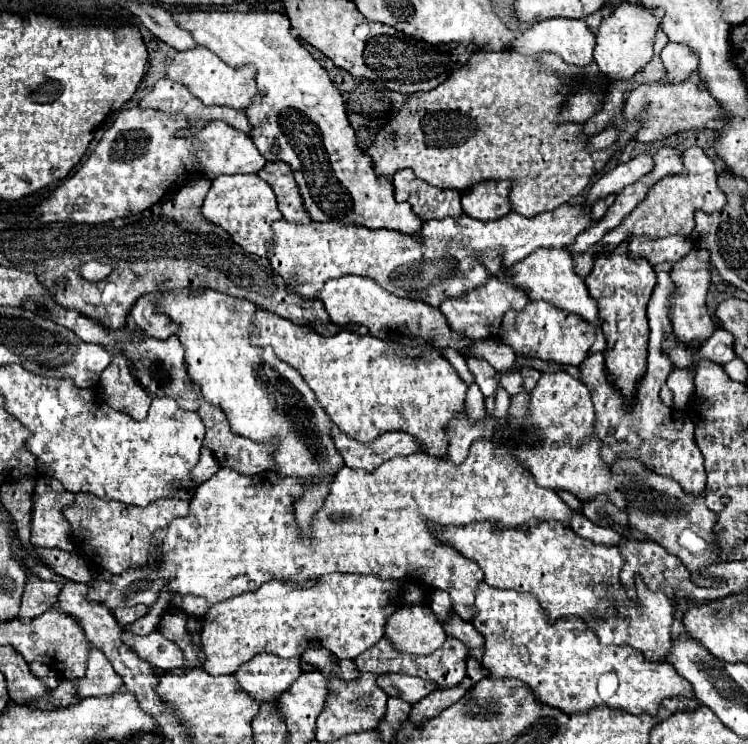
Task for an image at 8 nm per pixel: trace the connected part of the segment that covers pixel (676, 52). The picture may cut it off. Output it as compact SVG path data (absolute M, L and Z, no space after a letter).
M667 43L663 47L661 61L665 65L665 79L663 79L665 85L679 85L687 81L697 69L695 53L691 53L691 49L677 43Z

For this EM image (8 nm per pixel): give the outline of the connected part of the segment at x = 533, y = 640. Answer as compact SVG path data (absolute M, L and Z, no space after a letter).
M481 581L475 589L475 617L471 623L485 639L481 665L487 677L517 679L533 691L537 701L565 713L583 713L607 705L655 717L663 699L693 695L693 687L675 673L675 667L645 661L631 647L601 645L581 619L549 621L539 601L527 593L491 589Z

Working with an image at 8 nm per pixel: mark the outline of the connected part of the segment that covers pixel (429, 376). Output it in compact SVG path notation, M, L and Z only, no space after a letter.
M257 309L253 325L255 331L259 331L259 339L255 339L255 343L271 345L281 361L293 365L301 373L305 383L315 393L319 405L323 405L325 413L347 437L369 443L385 431L405 431L413 435L419 443L423 443L425 453L433 457L443 457L447 449L445 425L453 413L465 409L467 383L457 375L457 371L449 365L439 349L435 349L433 345L399 345L395 341L383 341L369 335L359 337L349 331L325 337L317 331L307 331L305 327L263 309Z

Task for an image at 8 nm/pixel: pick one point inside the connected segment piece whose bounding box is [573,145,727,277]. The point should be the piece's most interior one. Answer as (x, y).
(670, 205)

